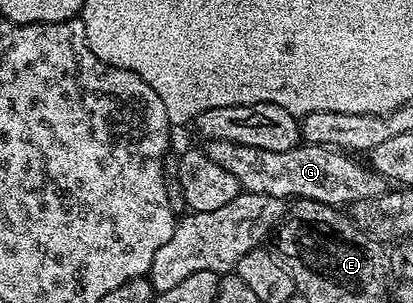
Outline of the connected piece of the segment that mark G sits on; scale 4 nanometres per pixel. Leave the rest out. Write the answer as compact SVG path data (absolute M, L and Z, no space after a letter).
M228 140L207 141L204 153L208 160L236 176L239 187L248 194L267 194L283 200L311 198L329 206L346 208L349 202L364 204L372 196L388 189L387 179L375 174L369 165L357 162L357 157L329 146L300 144L288 152L268 152L268 148L248 148Z

